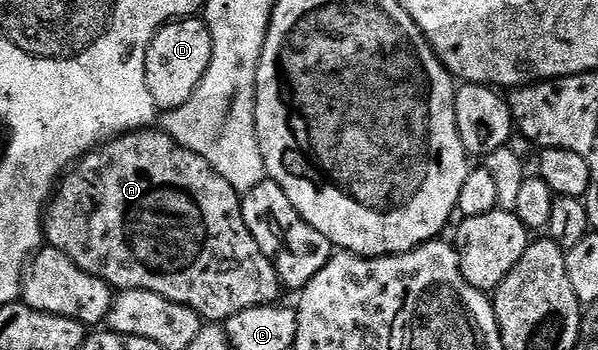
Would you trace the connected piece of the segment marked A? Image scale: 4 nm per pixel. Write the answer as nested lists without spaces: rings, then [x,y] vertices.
[[[163,130],[153,131],[127,132],[102,143],[88,153],[76,167],[60,177],[43,213],[43,236],[48,247],[58,248],[60,252],[67,254],[67,258],[71,258],[71,262],[75,262],[75,266],[87,270],[87,274],[95,274],[95,278],[107,282],[114,290],[138,288],[154,292],[195,310],[205,322],[224,322],[239,314],[239,310],[280,301],[281,292],[283,293],[281,279],[278,278],[273,263],[259,250],[259,242],[251,238],[251,230],[247,230],[247,222],[243,222],[242,197],[231,186],[231,182],[227,182],[227,178],[219,175],[199,154],[179,146],[179,142],[175,142]]]

